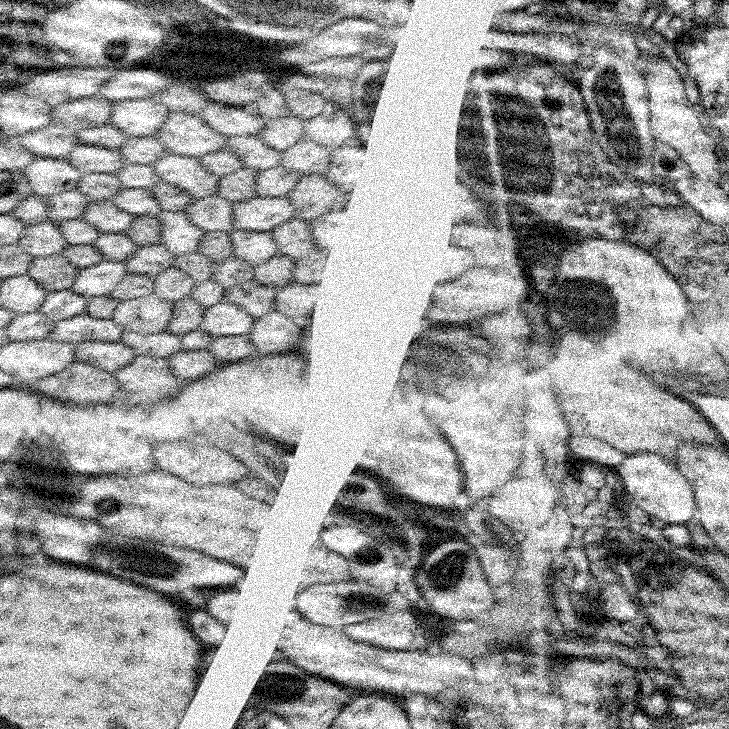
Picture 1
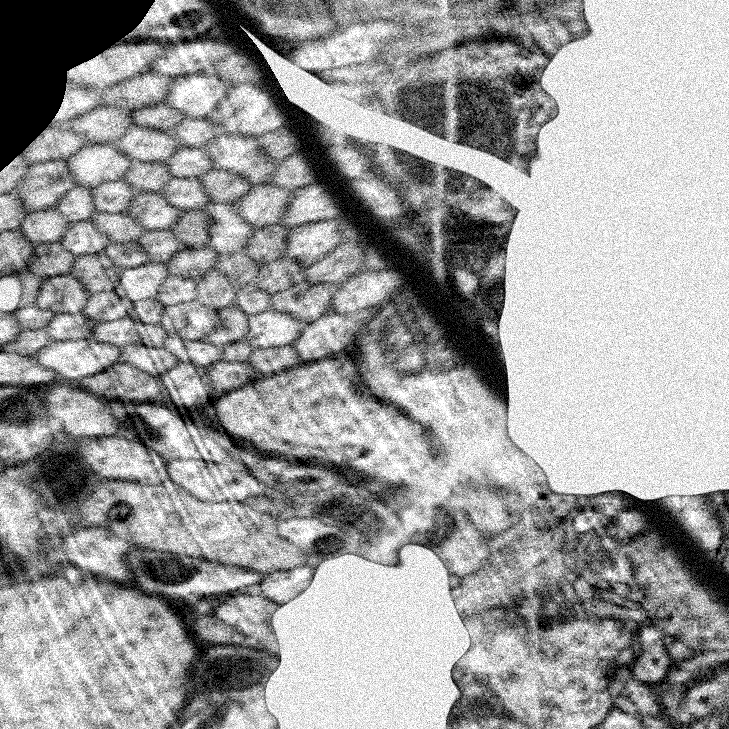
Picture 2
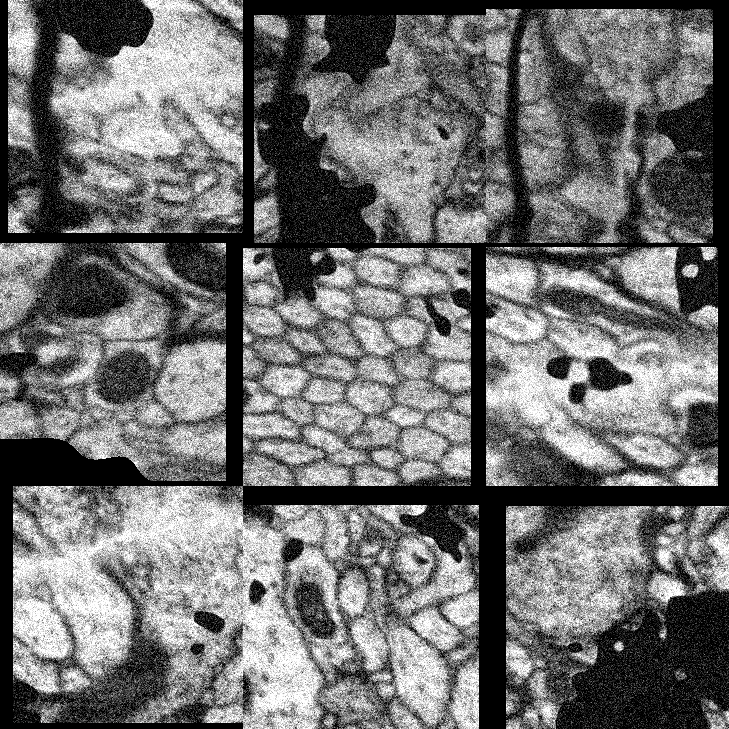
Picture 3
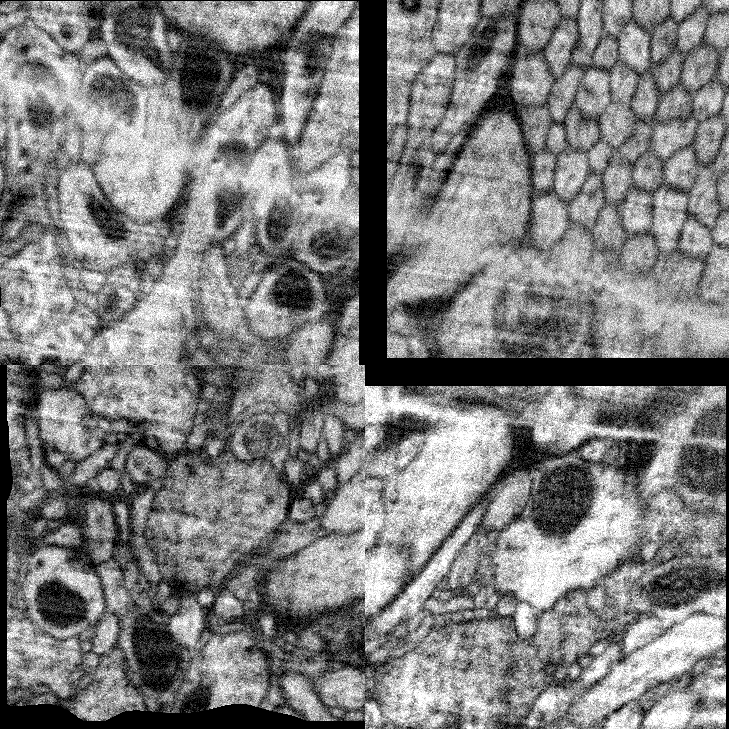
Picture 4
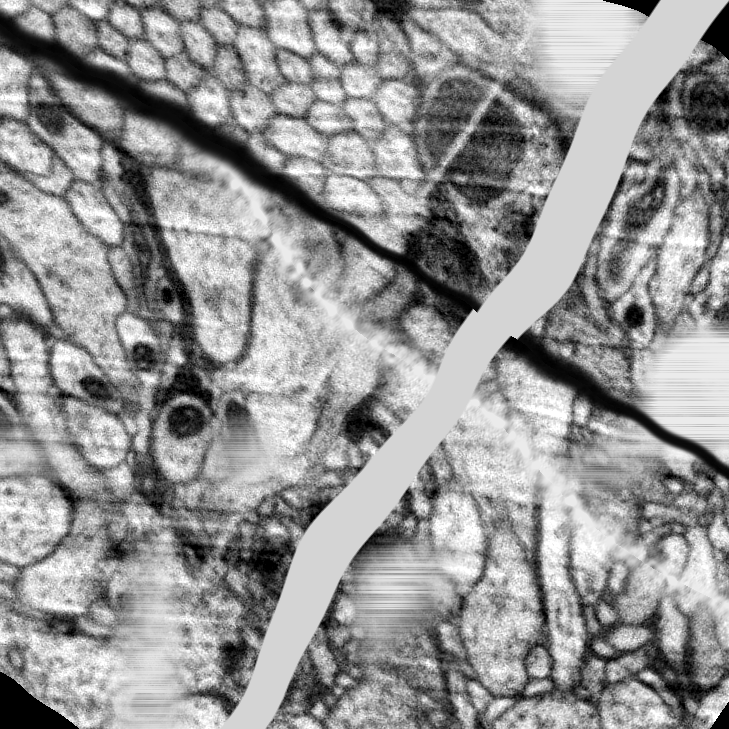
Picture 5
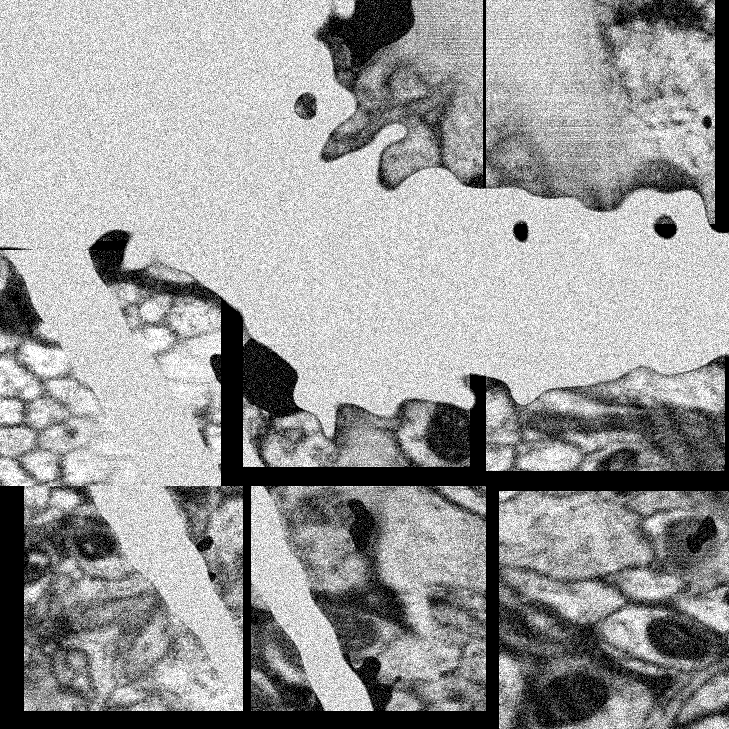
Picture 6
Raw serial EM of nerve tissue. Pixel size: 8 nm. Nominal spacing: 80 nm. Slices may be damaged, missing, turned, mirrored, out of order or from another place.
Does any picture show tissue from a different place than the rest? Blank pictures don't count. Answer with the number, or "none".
none

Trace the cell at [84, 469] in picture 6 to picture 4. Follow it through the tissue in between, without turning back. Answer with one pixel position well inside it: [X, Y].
[669, 211]

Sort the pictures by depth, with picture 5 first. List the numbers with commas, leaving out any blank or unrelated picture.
5, 1, 2, 4, 3, 6

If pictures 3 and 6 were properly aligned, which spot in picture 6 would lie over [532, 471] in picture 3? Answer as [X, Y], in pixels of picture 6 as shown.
[518, 635]

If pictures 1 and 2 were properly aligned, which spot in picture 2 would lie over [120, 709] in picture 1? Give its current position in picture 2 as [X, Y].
[110, 715]

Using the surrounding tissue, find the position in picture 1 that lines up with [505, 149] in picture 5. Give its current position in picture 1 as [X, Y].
[529, 127]

